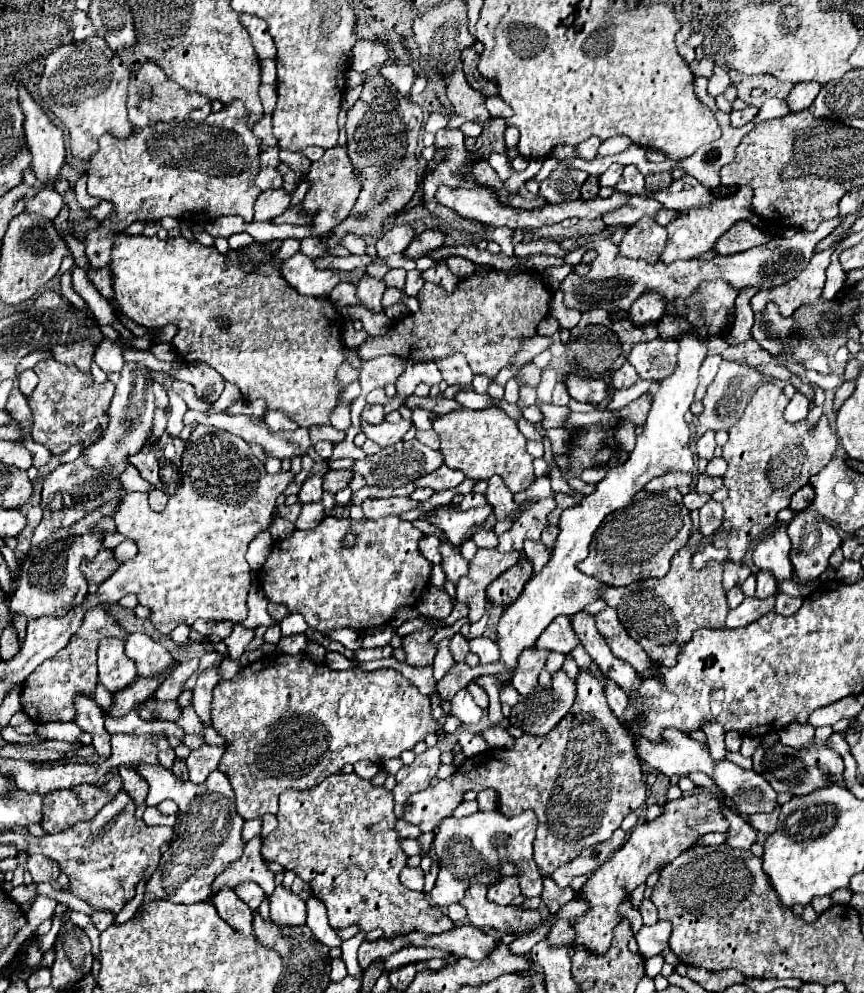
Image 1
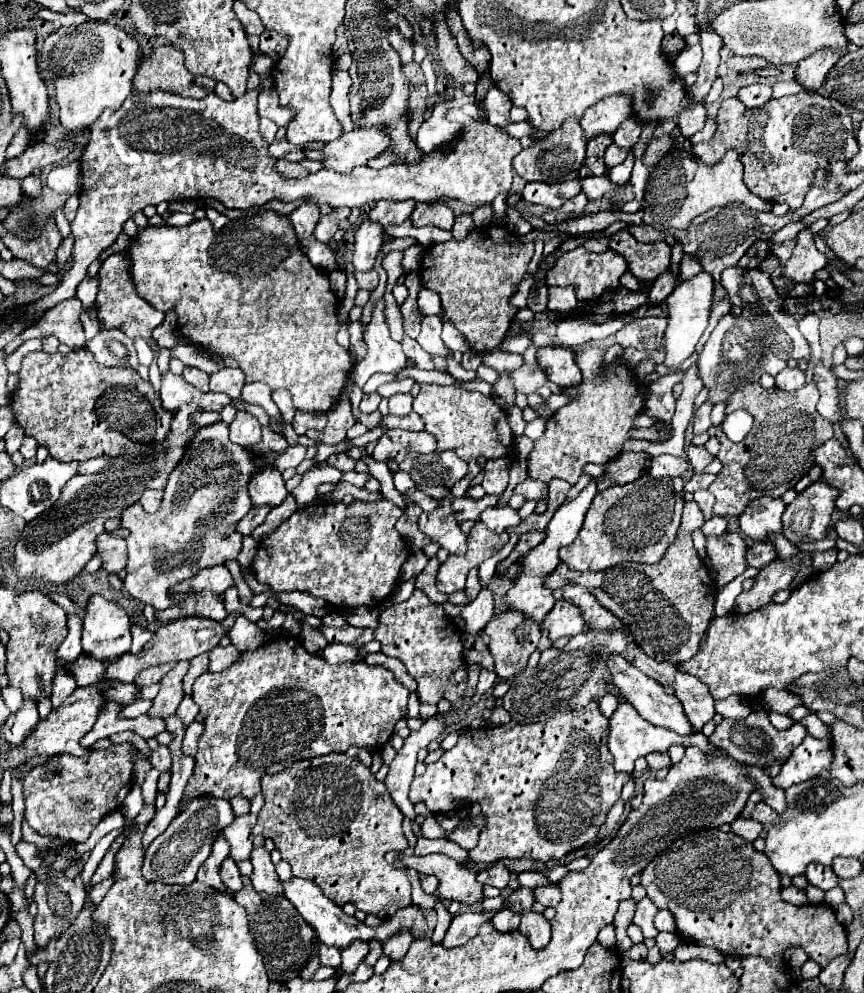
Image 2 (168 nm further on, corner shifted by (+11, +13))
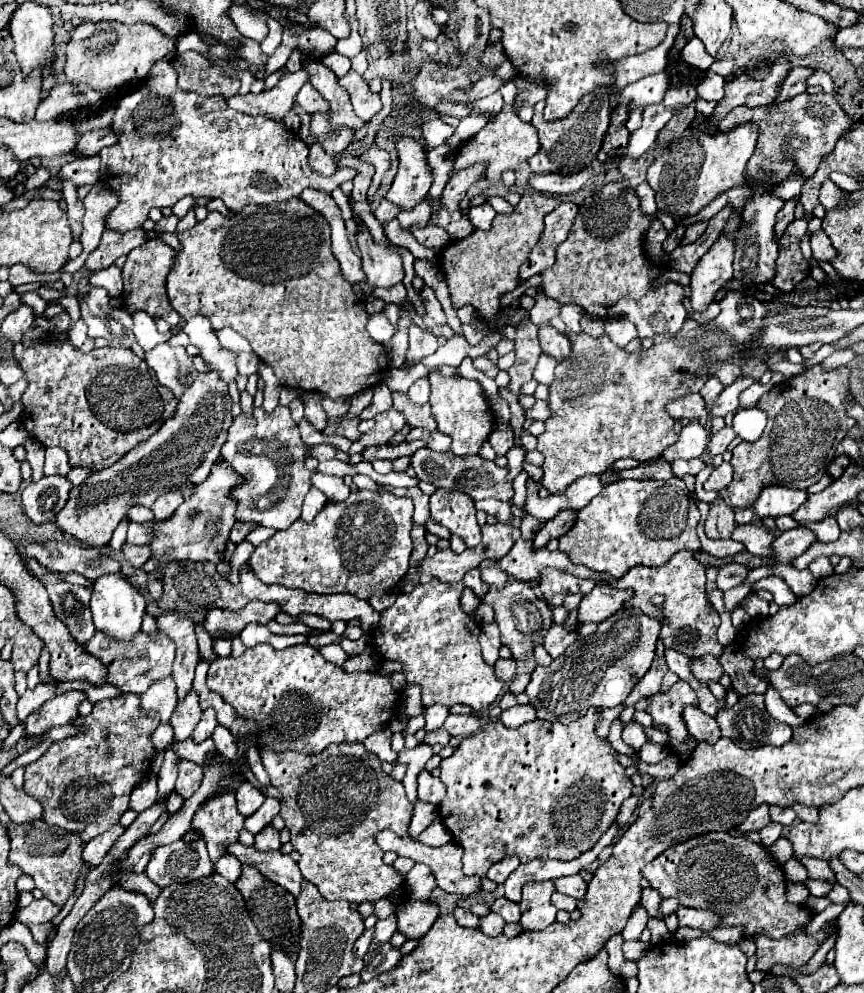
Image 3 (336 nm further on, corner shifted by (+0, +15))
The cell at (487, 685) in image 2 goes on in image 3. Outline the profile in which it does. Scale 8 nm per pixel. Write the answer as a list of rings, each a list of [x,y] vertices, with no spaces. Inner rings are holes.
[[[432,578],[428,584],[418,584],[412,592],[400,594],[396,602],[382,612],[378,626],[370,632],[372,646],[380,654],[382,660],[402,662],[402,670],[408,684],[418,684],[422,688],[422,704],[430,708],[434,704],[454,706],[466,704],[474,712],[490,708],[498,696],[504,692],[504,682],[494,676],[494,666],[488,666],[482,658],[482,648],[478,642],[480,624],[470,614],[464,614],[460,608],[460,598],[464,592],[464,584],[444,584]]]

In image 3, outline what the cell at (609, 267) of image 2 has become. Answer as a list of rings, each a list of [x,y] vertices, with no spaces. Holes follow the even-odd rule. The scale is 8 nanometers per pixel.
[[[610,182],[592,192],[578,206],[568,238],[556,248],[554,266],[542,272],[546,296],[560,304],[578,304],[602,319],[626,318],[638,328],[640,338],[652,338],[656,344],[676,336],[688,316],[682,304],[684,288],[676,282],[652,288],[664,268],[650,264],[642,252],[642,238],[650,222],[652,216],[642,212],[634,188]]]

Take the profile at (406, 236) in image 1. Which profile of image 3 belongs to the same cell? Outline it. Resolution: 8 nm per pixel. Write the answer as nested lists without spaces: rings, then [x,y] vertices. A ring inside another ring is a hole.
[[[398,136],[396,150],[400,158],[398,174],[386,198],[398,204],[402,210],[410,210],[428,194],[432,184],[432,168],[428,166],[426,148],[414,138]]]

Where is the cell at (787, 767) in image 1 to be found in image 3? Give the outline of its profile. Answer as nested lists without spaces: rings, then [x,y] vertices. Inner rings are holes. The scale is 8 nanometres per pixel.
[[[748,694],[740,696],[738,702],[732,708],[722,708],[716,716],[716,722],[722,730],[722,736],[730,738],[740,748],[758,748],[764,744],[784,744],[792,738],[792,728],[788,724],[776,722],[764,708],[764,696],[762,694]]]

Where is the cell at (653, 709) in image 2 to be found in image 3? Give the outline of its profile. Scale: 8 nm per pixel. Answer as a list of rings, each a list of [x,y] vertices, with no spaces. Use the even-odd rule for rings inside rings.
[[[684,708],[684,722],[688,726],[688,732],[696,742],[708,742],[716,744],[720,738],[720,728],[716,720],[708,714],[704,714],[700,708]]]

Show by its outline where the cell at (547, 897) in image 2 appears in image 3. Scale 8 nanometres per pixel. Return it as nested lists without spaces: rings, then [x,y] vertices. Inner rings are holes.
[[[554,892],[552,894],[552,904],[558,908],[558,910],[566,910],[566,912],[572,912],[578,908],[578,902],[572,900],[570,896],[564,896],[560,892]]]

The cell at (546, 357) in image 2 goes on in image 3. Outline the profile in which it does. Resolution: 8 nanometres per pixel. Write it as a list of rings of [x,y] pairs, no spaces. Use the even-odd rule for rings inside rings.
[[[550,324],[542,326],[538,330],[538,338],[540,338],[542,350],[548,356],[552,356],[556,360],[564,360],[564,356],[568,356],[568,352],[570,352],[570,340],[562,332],[558,332],[554,326],[550,326]]]

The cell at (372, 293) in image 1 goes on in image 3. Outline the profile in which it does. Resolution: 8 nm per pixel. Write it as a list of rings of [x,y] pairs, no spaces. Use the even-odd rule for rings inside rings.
[[[382,198],[382,200],[380,200],[380,204],[378,204],[378,206],[376,206],[376,210],[374,210],[374,216],[380,220],[380,224],[386,224],[386,222],[388,222],[388,220],[392,220],[398,212],[400,212],[400,208],[398,208],[396,204],[392,204],[390,200]]]

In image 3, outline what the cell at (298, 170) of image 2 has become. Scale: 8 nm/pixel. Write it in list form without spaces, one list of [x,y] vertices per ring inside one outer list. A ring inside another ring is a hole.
[[[314,144],[310,148],[310,154],[308,154],[308,162],[312,164],[312,168],[316,172],[320,172],[322,176],[332,176],[336,172],[336,162],[330,154],[326,154],[326,150],[322,148],[322,144]]]

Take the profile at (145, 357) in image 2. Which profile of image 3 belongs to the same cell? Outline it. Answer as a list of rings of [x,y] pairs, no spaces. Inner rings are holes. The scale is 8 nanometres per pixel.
[[[134,310],[132,312],[132,320],[134,320],[134,326],[132,326],[132,332],[138,340],[138,344],[144,348],[144,350],[152,350],[156,344],[160,344],[162,340],[168,340],[170,334],[160,334],[156,330],[156,324],[154,324],[154,318],[148,316],[144,310]]]

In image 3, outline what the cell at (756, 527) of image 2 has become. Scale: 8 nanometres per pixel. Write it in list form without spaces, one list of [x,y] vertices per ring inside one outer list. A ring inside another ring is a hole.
[[[768,484],[760,490],[760,496],[754,504],[754,512],[758,518],[792,516],[806,502],[806,498],[808,498],[806,490]]]

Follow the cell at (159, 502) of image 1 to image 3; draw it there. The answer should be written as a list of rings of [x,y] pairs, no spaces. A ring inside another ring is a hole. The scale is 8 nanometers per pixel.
[[[174,490],[174,492],[168,492],[166,496],[162,496],[160,500],[156,500],[154,504],[152,504],[152,510],[154,510],[154,516],[156,516],[156,520],[168,520],[174,512],[176,512],[176,508],[182,504],[182,492],[180,490]]]

